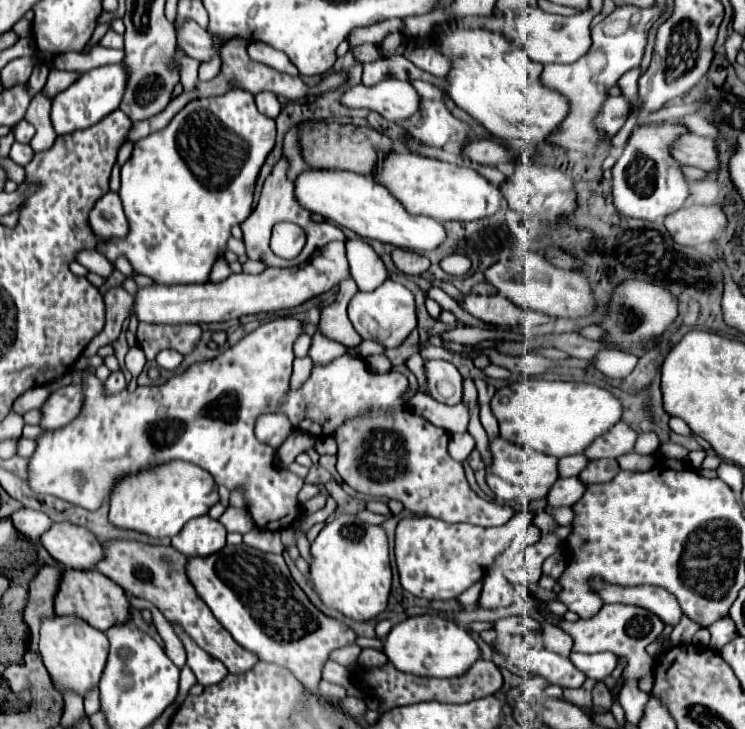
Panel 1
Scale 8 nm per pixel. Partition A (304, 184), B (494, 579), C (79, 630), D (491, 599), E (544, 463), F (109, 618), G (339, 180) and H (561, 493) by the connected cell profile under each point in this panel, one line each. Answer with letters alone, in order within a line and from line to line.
A G
B D
C
E
F
H

